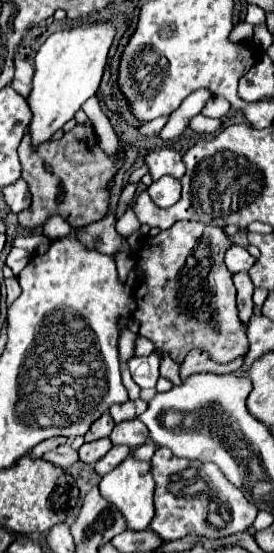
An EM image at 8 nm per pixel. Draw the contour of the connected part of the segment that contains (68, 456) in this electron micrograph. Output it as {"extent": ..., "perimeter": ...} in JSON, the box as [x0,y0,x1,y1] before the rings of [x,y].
{"extent":[41,442,79,470],"perimeter":[[[69,442],[63,444],[63,446],[59,446],[59,448],[55,448],[55,450],[51,450],[51,452],[47,452],[47,454],[43,454],[41,458],[47,460],[47,462],[51,462],[51,464],[55,464],[55,466],[65,468],[65,470],[67,470],[73,462],[79,460],[77,450],[73,450]]]}

